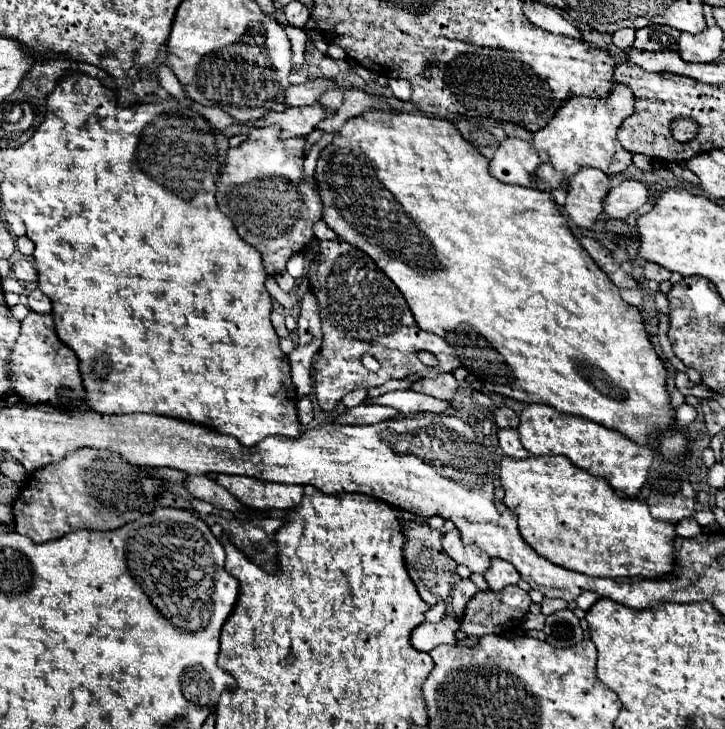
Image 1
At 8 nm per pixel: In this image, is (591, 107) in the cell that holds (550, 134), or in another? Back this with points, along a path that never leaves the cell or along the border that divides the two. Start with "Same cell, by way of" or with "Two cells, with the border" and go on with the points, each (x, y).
Same cell, by way of (572, 124)

